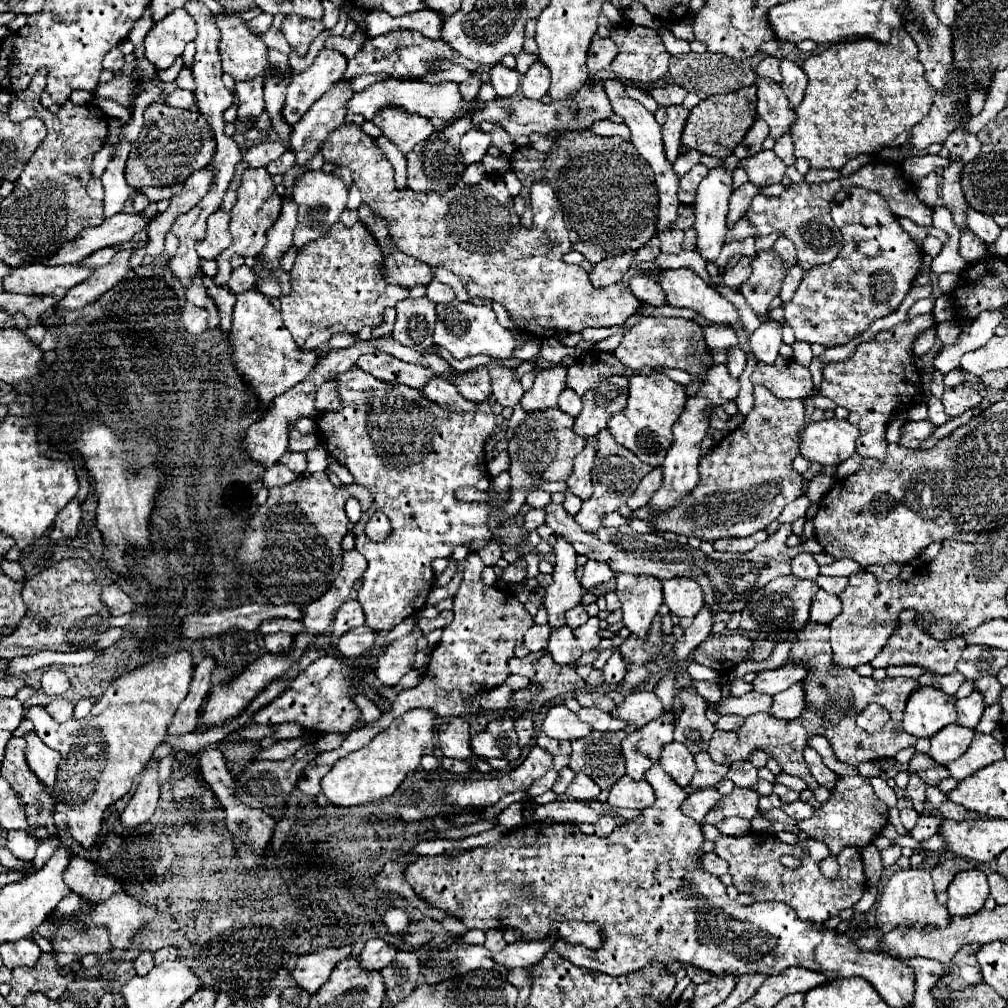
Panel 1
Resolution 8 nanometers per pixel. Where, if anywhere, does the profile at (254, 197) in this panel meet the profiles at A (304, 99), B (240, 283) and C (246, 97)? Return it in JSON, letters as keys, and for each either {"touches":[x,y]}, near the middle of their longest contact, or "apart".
{"A":"apart","B":{"touches":[229,277]},"C":"apart"}

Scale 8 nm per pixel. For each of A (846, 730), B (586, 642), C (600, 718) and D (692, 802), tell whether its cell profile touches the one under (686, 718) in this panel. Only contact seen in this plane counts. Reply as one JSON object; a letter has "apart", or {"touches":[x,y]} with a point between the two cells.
{"A":{"touches":[709,739]},"B":"apart","C":"apart","D":"apart"}

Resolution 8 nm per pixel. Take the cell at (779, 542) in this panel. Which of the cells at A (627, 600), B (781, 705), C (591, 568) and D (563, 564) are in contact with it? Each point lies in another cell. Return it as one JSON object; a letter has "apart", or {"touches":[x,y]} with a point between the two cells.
{"A":{"touches":[639,573]},"B":"apart","C":{"touches":[604,562]},"D":{"touches":[568,541]}}

